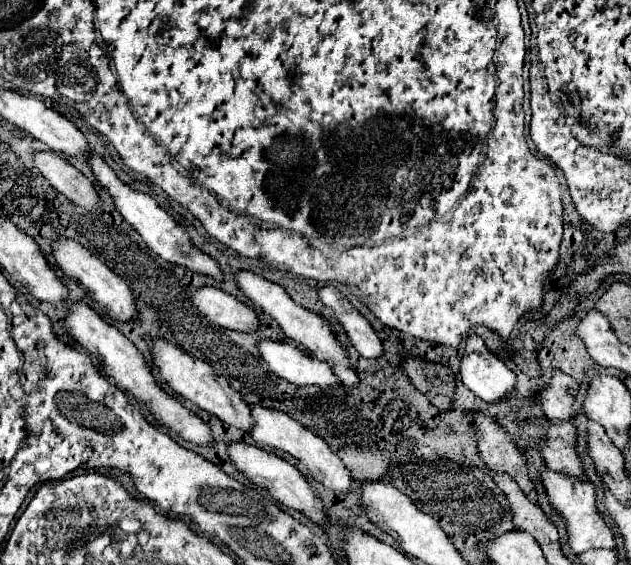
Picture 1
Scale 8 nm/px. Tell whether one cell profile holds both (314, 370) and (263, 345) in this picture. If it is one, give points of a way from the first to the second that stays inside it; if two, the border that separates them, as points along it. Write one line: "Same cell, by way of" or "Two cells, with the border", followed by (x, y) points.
Same cell, by way of (288, 365)

